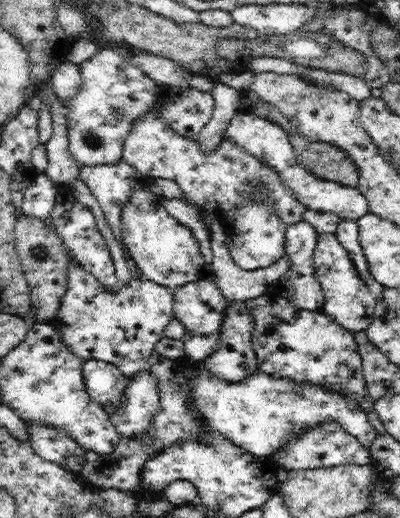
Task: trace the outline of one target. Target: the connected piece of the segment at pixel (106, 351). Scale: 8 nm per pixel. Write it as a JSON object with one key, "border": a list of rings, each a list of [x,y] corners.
{"border":[[[65,244],[64,247],[68,251],[68,263],[70,263],[68,284],[60,300],[55,319],[48,320],[48,323],[62,331],[64,343],[75,356],[84,361],[104,360],[116,366],[128,380],[132,379],[148,366],[148,358],[155,352],[156,344],[162,338],[164,328],[170,320],[175,318],[173,311],[175,289],[160,286],[150,279],[134,275],[127,284],[119,283],[115,291],[110,291],[104,285],[100,285],[94,275],[82,268]]]}

